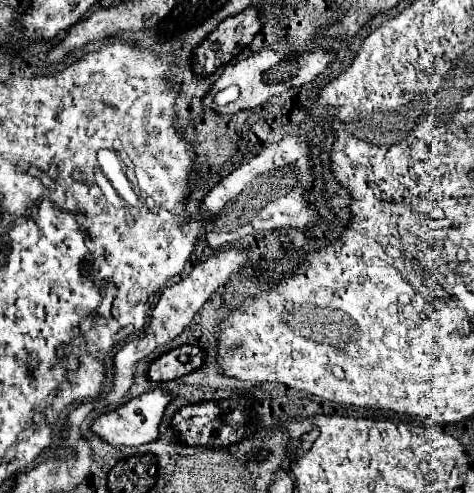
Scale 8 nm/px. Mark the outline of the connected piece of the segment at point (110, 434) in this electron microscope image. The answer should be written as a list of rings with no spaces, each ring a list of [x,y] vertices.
[[[155,389],[155,391],[149,391],[149,393],[143,393],[135,399],[131,399],[129,403],[125,405],[119,405],[115,411],[107,413],[107,415],[101,415],[101,417],[95,417],[95,421],[91,423],[91,431],[105,443],[113,445],[113,447],[135,447],[135,445],[143,445],[143,443],[151,443],[155,437],[159,437],[159,423],[163,419],[163,413],[165,413],[165,407],[169,405],[171,401],[171,393],[167,391],[161,391],[161,389]]]

